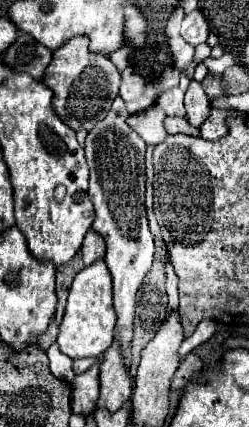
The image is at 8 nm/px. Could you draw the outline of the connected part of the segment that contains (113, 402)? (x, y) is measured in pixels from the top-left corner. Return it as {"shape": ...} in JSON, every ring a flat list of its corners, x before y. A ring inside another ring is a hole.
{"shape":[[112,343,104,353,104,361,100,367,100,399,96,407,104,407,108,411,118,411,132,395,132,379,128,371,124,371,124,359,120,355,120,347]]}

